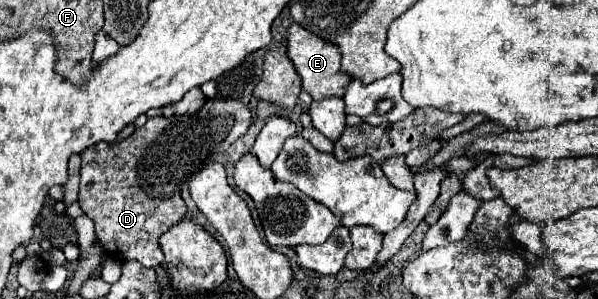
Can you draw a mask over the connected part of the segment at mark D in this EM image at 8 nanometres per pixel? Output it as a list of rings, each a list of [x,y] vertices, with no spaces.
[[[209,99],[209,101],[207,101],[197,113],[193,113],[193,115],[149,117],[147,123],[145,123],[143,127],[135,129],[129,137],[125,137],[125,139],[121,139],[121,141],[115,141],[115,143],[95,143],[95,145],[87,147],[87,149],[81,153],[83,165],[81,165],[79,205],[81,205],[83,213],[85,213],[87,217],[93,219],[93,223],[95,223],[95,233],[97,233],[97,241],[103,245],[107,257],[113,259],[113,261],[119,261],[119,263],[121,263],[121,261],[135,259],[135,261],[139,261],[139,263],[145,265],[145,267],[161,265],[161,263],[163,263],[163,251],[161,251],[161,247],[159,247],[157,241],[159,241],[159,237],[161,237],[163,231],[167,231],[167,229],[171,229],[173,225],[177,225],[177,223],[183,219],[183,215],[185,215],[185,203],[183,203],[183,199],[181,199],[181,185],[189,179],[191,171],[199,171],[199,169],[209,161],[211,155],[215,155],[215,153],[225,153],[225,151],[227,151],[227,149],[229,149],[229,147],[231,147],[231,145],[249,129],[251,121],[253,121],[253,119],[251,119],[251,111],[249,111],[241,101],[231,101],[231,99]]]

